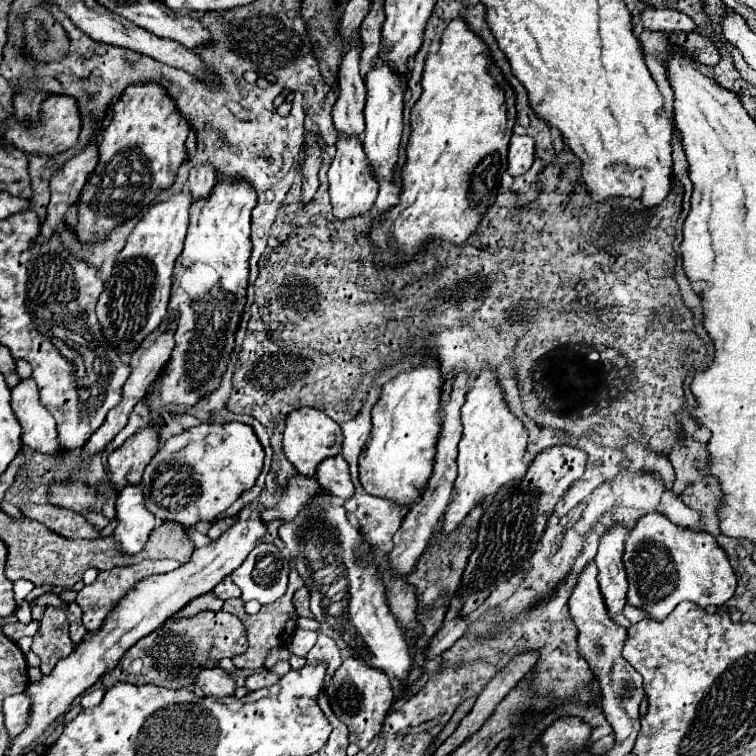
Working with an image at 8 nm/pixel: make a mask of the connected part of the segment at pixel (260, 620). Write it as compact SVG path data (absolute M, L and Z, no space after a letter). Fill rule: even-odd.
M291 560L291 574L289 574L287 594L283 594L277 602L263 606L255 616L251 616L251 614L245 612L245 606L243 606L245 602L243 602L241 598L225 600L223 610L239 616L241 622L245 624L245 630L247 630L249 648L247 648L243 654L233 656L233 664L235 664L237 668L241 668L241 670L259 670L259 668L263 668L263 662L265 662L267 654L269 654L273 648L285 646L285 644L291 640L291 636L293 636L293 632L295 632L295 626L297 626L297 618L299 618L299 614L297 614L297 610L295 610L295 606L293 606L293 594L295 594L295 590L299 590L299 588L303 588L303 586L305 586L305 582L303 582L303 578L301 578L299 572L297 572L295 562Z

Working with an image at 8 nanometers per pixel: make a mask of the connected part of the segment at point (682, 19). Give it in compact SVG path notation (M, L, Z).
M647 8L639 14L643 28L659 30L659 32L691 32L695 30L695 22L677 10L655 10Z

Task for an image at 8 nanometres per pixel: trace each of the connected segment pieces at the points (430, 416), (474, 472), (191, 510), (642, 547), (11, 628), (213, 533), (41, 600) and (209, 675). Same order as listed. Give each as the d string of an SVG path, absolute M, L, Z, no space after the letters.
M425 362L415 370L401 372L397 378L383 386L381 398L373 408L373 430L359 456L359 480L367 494L379 498L399 500L403 506L413 506L419 498L419 490L425 488L431 476L431 464L435 456L435 442L441 430L441 386L443 376L435 362Z
M489 368L479 374L471 392L467 394L467 400L461 408L461 424L463 436L459 440L457 478L453 484L451 500L439 522L439 538L453 532L475 506L481 506L485 510L503 486L515 486L527 472L527 466L523 464L527 430L523 422L507 408L495 374Z
M241 422L201 424L171 436L145 468L141 490L145 506L159 518L195 526L225 512L237 496L251 488L263 468L263 446L255 432Z
M649 512L639 518L625 544L623 562L629 580L629 604L643 608L653 620L665 620L683 600L703 610L719 608L737 588L729 558L711 534L681 528L659 512Z
M31 620L29 624L23 624L23 622L7 622L7 624L3 624L3 632L15 642L19 638L23 638L23 636L35 636L37 630L39 630L37 620Z
M225 516L225 518L219 518L211 528L209 528L209 532L207 532L207 536L211 538L211 540L217 540L233 522L235 522L237 518L235 516Z
M47 592L47 594L39 596L39 598L35 598L33 602L29 602L31 608L37 606L37 604L41 604L41 606L49 606L49 604L51 604L51 606L55 606L55 608L67 608L67 602L63 602L61 596L55 594L55 592Z
M201 668L193 686L201 688L205 696L229 696L235 690L233 678L221 668Z

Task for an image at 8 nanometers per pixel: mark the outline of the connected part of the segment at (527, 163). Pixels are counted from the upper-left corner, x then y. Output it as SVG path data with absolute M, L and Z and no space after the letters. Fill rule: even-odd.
M513 134L511 142L509 142L509 168L507 168L507 172L513 178L525 174L533 164L533 154L535 154L535 142L531 140L531 136Z

